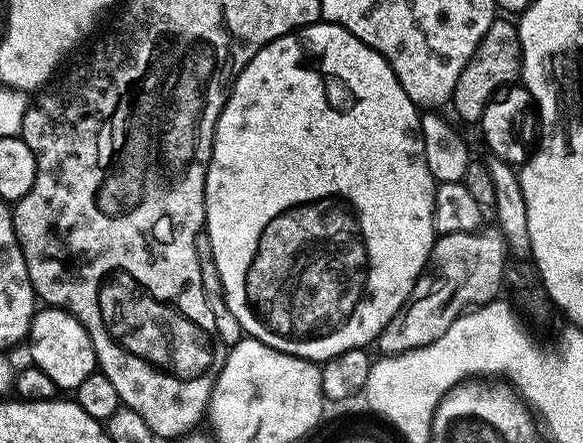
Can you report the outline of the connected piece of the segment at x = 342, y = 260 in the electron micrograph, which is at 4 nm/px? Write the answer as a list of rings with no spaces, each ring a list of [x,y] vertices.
[[[320,20],[314,25],[307,25],[303,29],[296,29],[293,33],[281,35],[281,39],[273,39],[273,43],[261,47],[261,51],[257,51],[257,55],[253,55],[253,59],[249,59],[249,63],[234,78],[233,84],[230,86],[227,101],[224,103],[221,115],[217,119],[215,142],[211,148],[211,162],[207,168],[207,182],[205,183],[205,207],[207,208],[205,235],[211,244],[215,266],[223,284],[223,294],[229,303],[229,311],[233,311],[233,316],[237,319],[237,323],[241,323],[244,334],[248,337],[257,338],[261,343],[265,343],[277,351],[288,353],[294,357],[304,357],[306,361],[314,361],[316,363],[328,361],[330,357],[336,357],[350,349],[361,349],[370,346],[370,341],[372,344],[378,338],[383,328],[389,324],[390,320],[405,308],[411,299],[411,293],[416,283],[418,283],[419,277],[422,276],[427,268],[431,248],[434,246],[437,238],[435,224],[433,223],[436,188],[435,176],[429,171],[429,163],[425,163],[425,139],[421,131],[420,110],[409,99],[409,95],[405,95],[405,87],[401,87],[397,75],[393,75],[393,67],[389,67],[387,60],[377,51],[373,51],[373,47],[361,43],[361,39],[357,39],[357,35],[345,31],[345,27],[332,25],[331,22],[324,20]]]

